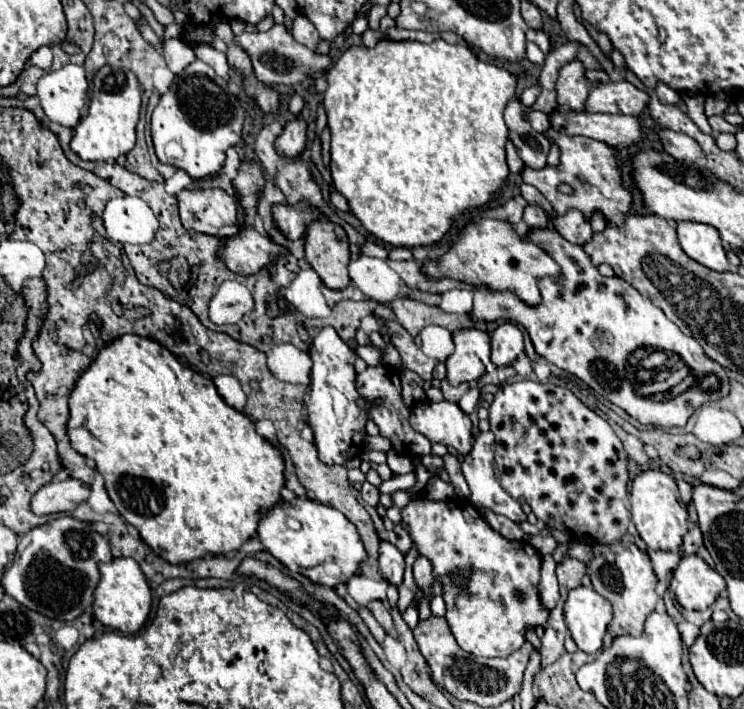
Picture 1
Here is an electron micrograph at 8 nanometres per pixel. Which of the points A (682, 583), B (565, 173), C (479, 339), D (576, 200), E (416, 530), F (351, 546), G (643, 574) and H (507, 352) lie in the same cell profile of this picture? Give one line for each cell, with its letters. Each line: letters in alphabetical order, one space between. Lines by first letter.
A
B D
C
E
F
G
H

